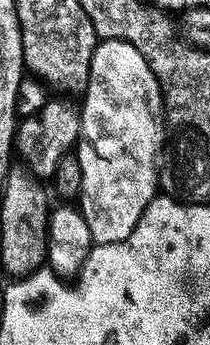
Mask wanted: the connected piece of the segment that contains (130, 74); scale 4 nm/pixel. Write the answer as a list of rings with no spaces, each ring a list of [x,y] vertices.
[[[105,38],[97,41],[94,48],[94,56],[90,60],[90,80],[84,89],[82,101],[84,103],[78,106],[80,136],[74,150],[82,168],[82,201],[78,209],[90,227],[93,243],[112,244],[134,232],[138,220],[142,220],[142,212],[146,212],[150,200],[157,197],[158,159],[166,146],[164,97],[142,52],[138,52],[138,48],[129,42]]]

